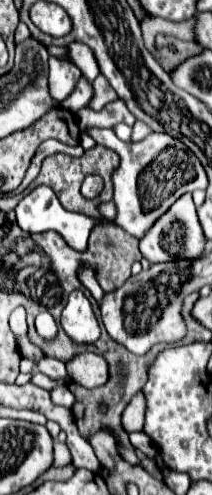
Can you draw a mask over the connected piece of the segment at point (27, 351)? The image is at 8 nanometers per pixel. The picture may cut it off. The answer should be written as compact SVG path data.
M27 335L19 339L17 347L19 347L19 353L21 353L21 357L27 357L27 359L33 359L33 361L39 361L39 359L43 357L43 353L41 353L41 351L39 351L39 349L37 349L35 345L31 345L31 343L29 343Z

